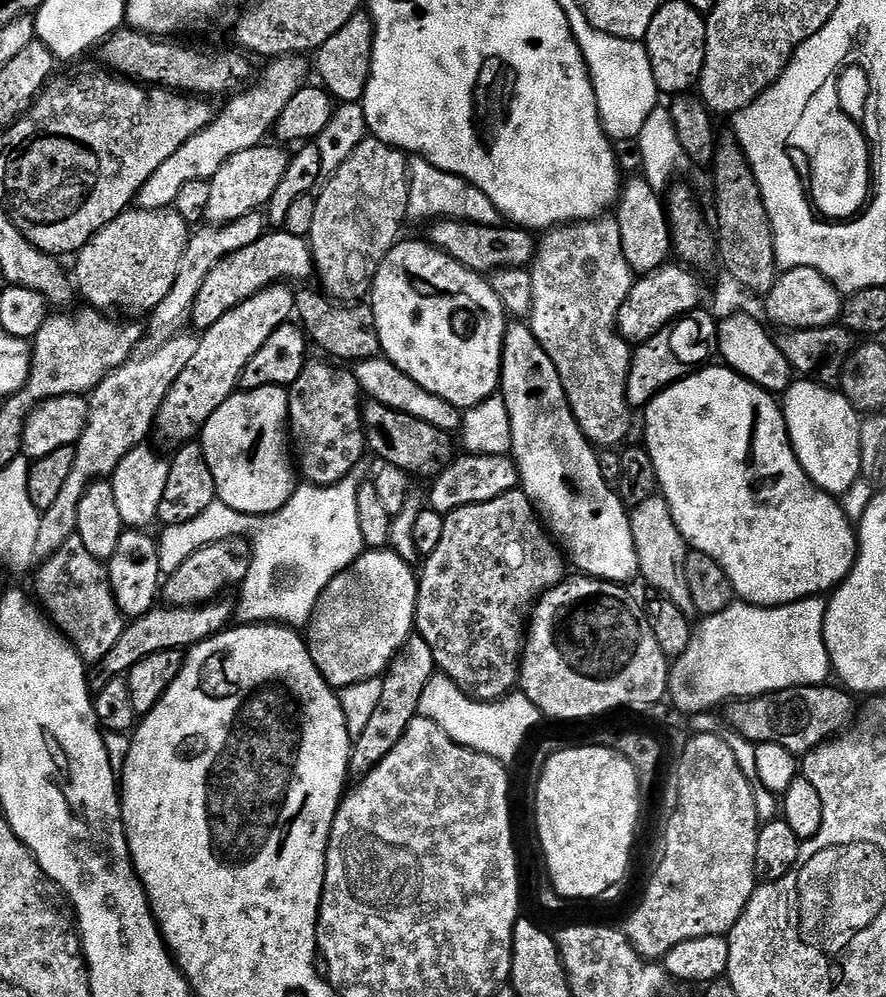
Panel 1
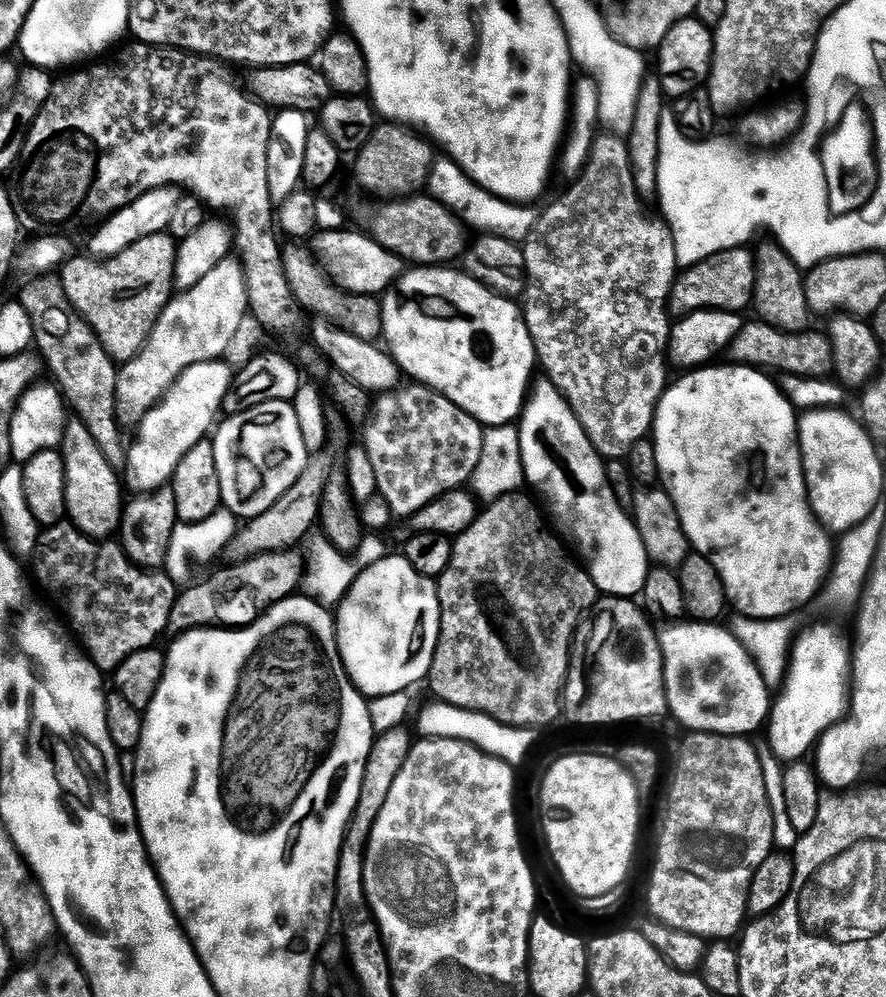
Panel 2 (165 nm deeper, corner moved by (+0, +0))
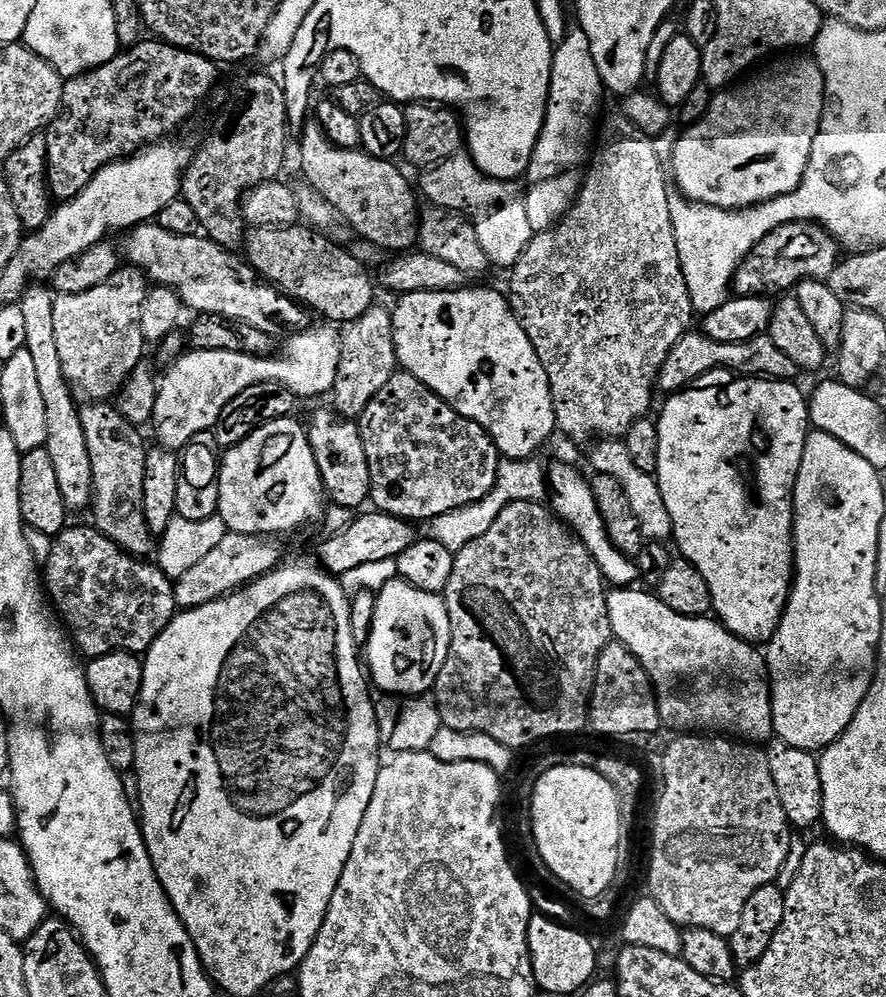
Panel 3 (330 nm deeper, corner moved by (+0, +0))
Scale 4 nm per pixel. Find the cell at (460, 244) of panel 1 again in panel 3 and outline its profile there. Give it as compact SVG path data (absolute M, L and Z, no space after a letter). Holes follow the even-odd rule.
M309 122L309 124L304 128L304 133L302 133L300 136L300 172L302 175L304 175L303 183L307 185L307 187L314 189L314 191L320 194L322 198L324 198L326 202L330 204L332 209L336 211L337 217L339 217L343 223L345 220L345 222L348 223L349 226L352 227L362 239L369 240L369 242L372 243L376 248L385 248L385 250L388 252L396 252L392 254L404 254L409 250L415 249L420 239L421 217L418 215L418 212L416 216L416 196L418 200L418 192L414 187L413 181L411 184L411 182L408 181L406 177L404 177L404 172L399 168L398 165L399 163L393 162L391 160L374 158L371 154L369 154L369 152L365 152L363 150L353 150L350 148L339 148L338 146L334 146L326 138L326 134L322 130L322 126L315 122Z

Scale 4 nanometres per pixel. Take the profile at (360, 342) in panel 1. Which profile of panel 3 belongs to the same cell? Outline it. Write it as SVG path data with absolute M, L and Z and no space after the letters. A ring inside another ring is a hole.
M311 226L253 227L247 233L242 252L256 275L289 300L299 302L316 316L325 316L325 321L333 325L347 326L377 303L376 288L364 273L363 262L324 236L327 235L323 231Z

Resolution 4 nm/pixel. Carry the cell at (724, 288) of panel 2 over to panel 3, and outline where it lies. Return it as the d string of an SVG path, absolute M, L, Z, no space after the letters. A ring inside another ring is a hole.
M795 220L786 226L778 226L778 230L766 234L766 238L762 238L762 242L758 242L754 246L754 250L750 250L750 254L745 256L739 270L736 271L734 292L737 297L776 298L781 294L791 293L803 280L827 282L834 274L836 267L840 265L841 259L842 245L840 241L829 234L822 225L814 223L813 220Z

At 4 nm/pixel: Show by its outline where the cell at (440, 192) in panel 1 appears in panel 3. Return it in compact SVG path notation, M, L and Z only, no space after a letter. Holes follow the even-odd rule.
M467 154L454 155L427 169L421 176L424 177L420 184L418 180L418 188L423 199L425 196L429 205L467 216L476 227L482 250L486 250L489 261L495 267L497 264L498 267L508 270L518 262L518 258L522 258L534 233L526 214L525 193L519 183L488 176Z

